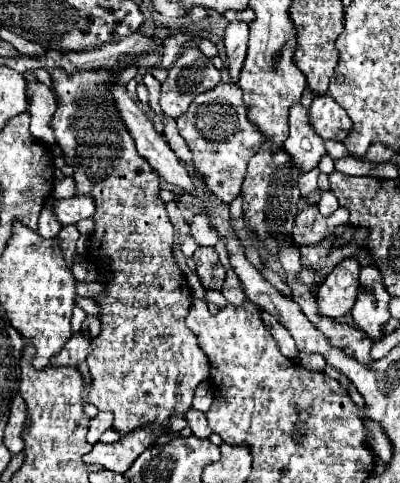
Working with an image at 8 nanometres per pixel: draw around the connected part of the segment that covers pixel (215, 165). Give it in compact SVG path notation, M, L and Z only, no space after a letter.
M219 83L215 89L197 95L189 111L177 119L177 129L193 153L195 171L205 179L207 191L219 201L231 203L241 191L241 183L247 173L247 161L263 143L261 133L247 119L241 89L231 83Z

